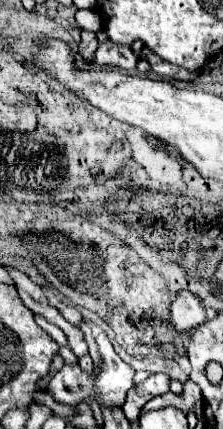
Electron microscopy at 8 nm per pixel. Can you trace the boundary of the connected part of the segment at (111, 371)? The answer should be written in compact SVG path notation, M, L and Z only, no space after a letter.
M105 332L97 336L97 346L99 346L99 352L103 358L103 372L95 380L91 380L91 374L83 374L79 370L79 366L67 366L65 364L49 382L49 394L55 400L65 402L65 404L81 404L85 400L95 400L97 404L105 404L105 406L123 406L127 392L133 388L133 374L135 372L131 370L131 366L127 366L117 356L117 352L113 350L113 344L109 342Z

